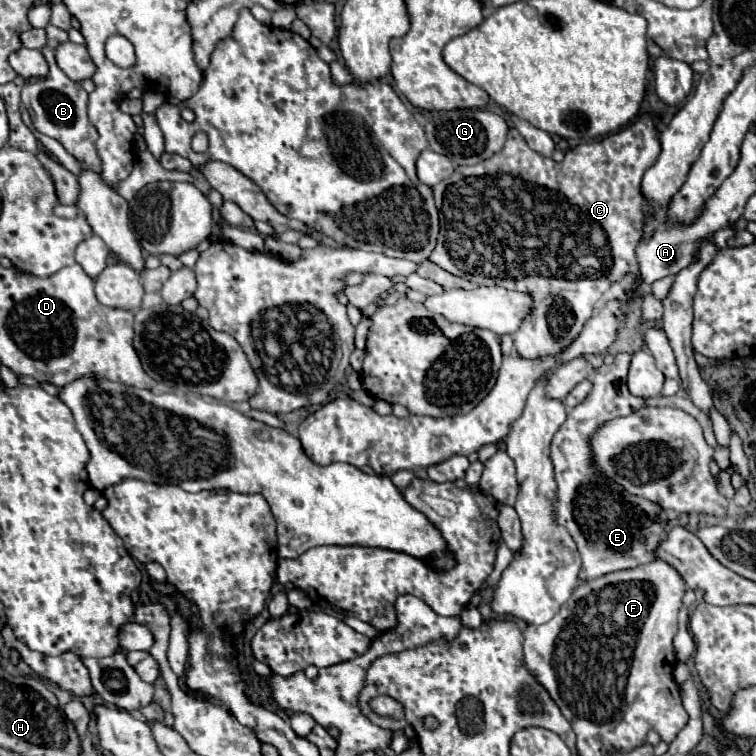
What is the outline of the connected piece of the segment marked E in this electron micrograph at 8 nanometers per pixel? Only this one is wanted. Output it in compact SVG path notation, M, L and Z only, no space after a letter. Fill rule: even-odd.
M616 354L616 360L606 366L602 364L592 378L592 392L582 404L568 412L566 422L554 434L550 444L550 458L556 480L554 520L564 526L578 546L582 568L578 574L580 582L600 578L610 572L636 568L656 558L656 548L666 540L668 516L658 504L628 494L620 484L610 480L594 462L590 438L608 420L628 416L646 406L644 398L636 398L626 388L630 354Z

